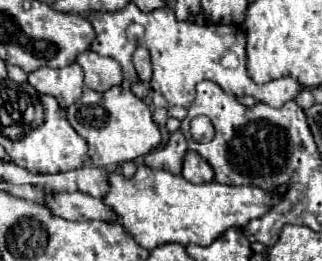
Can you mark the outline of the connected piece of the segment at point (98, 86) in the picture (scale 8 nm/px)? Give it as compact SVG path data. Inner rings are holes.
M87 49L77 57L77 63L85 71L85 87L93 91L107 91L115 85L121 85L123 71L119 63L111 57L97 55L95 51Z

